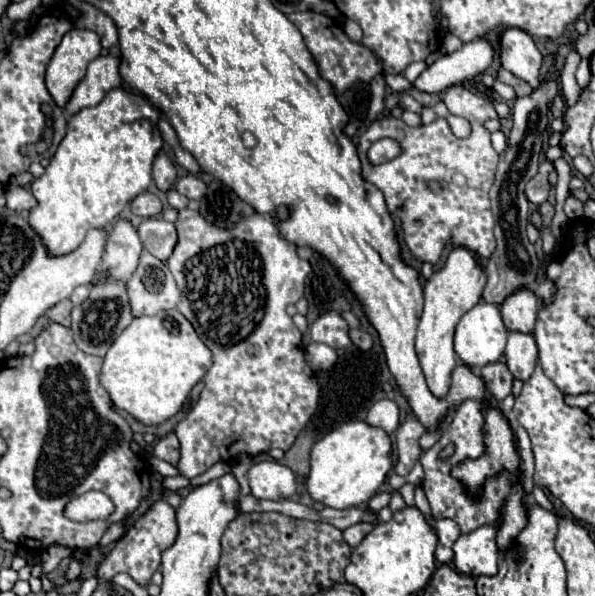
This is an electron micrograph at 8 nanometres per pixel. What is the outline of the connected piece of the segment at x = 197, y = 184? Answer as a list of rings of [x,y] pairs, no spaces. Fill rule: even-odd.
[[[183,176],[177,180],[175,184],[175,190],[187,198],[193,198],[193,200],[201,200],[203,194],[205,194],[205,182],[197,176]]]

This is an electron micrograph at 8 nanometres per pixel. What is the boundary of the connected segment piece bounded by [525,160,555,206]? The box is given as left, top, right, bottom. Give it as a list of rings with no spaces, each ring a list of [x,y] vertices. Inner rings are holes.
[[[543,160],[541,164],[539,164],[539,172],[527,182],[527,186],[525,186],[525,196],[527,196],[527,200],[529,202],[533,202],[533,204],[543,204],[543,202],[547,202],[547,198],[549,198],[549,190],[551,190],[551,184],[549,184],[549,174],[555,170],[555,166],[553,166],[553,162]]]

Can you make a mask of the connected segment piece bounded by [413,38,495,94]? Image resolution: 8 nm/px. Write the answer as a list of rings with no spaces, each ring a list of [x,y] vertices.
[[[473,40],[463,44],[457,52],[445,54],[435,60],[415,82],[413,88],[421,92],[439,94],[453,84],[463,84],[465,80],[477,78],[485,68],[491,66],[495,48],[485,40]]]

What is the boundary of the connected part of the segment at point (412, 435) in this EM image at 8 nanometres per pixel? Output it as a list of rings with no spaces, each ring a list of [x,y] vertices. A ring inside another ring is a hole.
[[[407,412],[405,422],[399,424],[397,428],[397,464],[395,464],[395,472],[399,476],[407,476],[411,472],[411,468],[415,466],[415,462],[421,456],[421,446],[419,446],[419,438],[427,432],[427,428],[415,418],[413,412]]]

